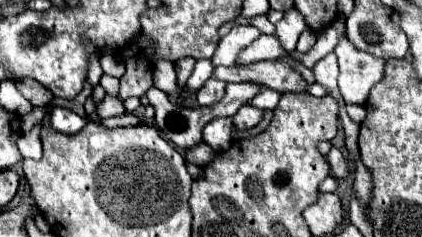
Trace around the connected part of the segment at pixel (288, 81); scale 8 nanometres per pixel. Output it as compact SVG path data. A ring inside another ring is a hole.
M263 60L255 66L213 66L213 78L223 82L257 82L279 92L303 92L303 76L283 62Z

